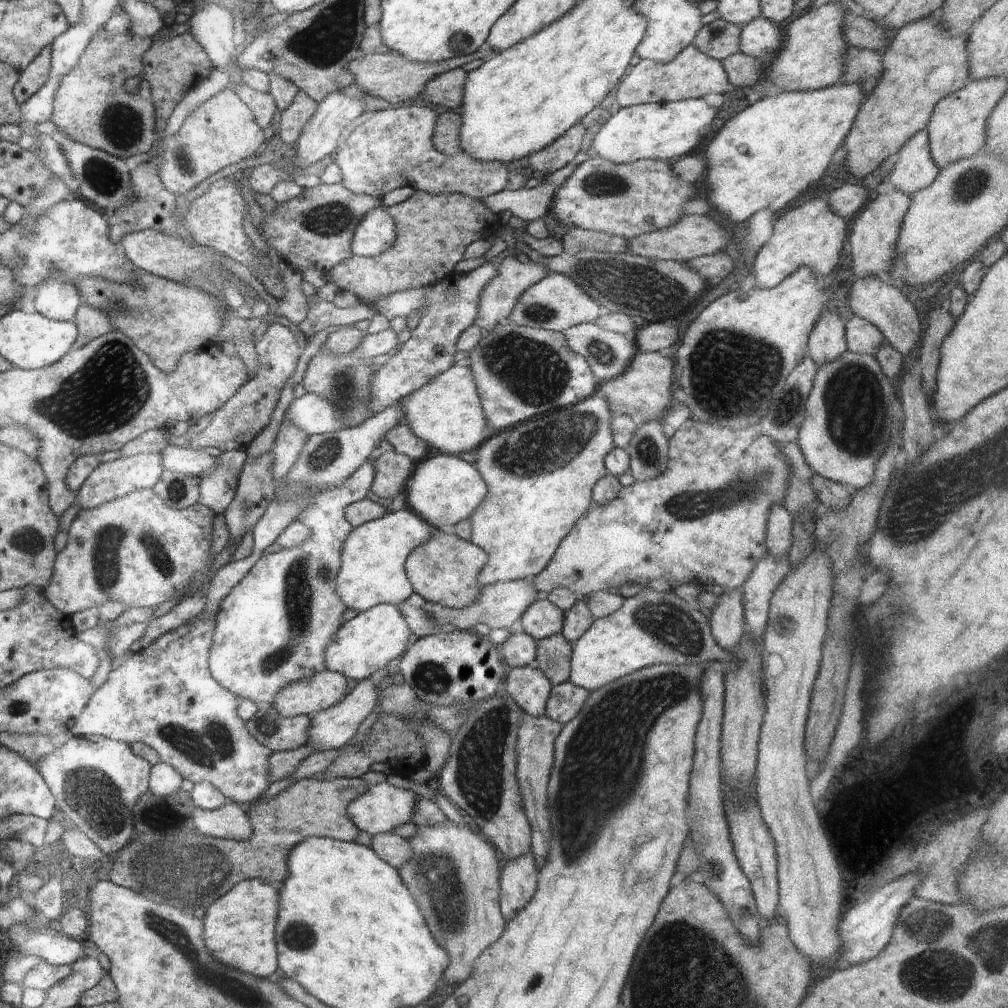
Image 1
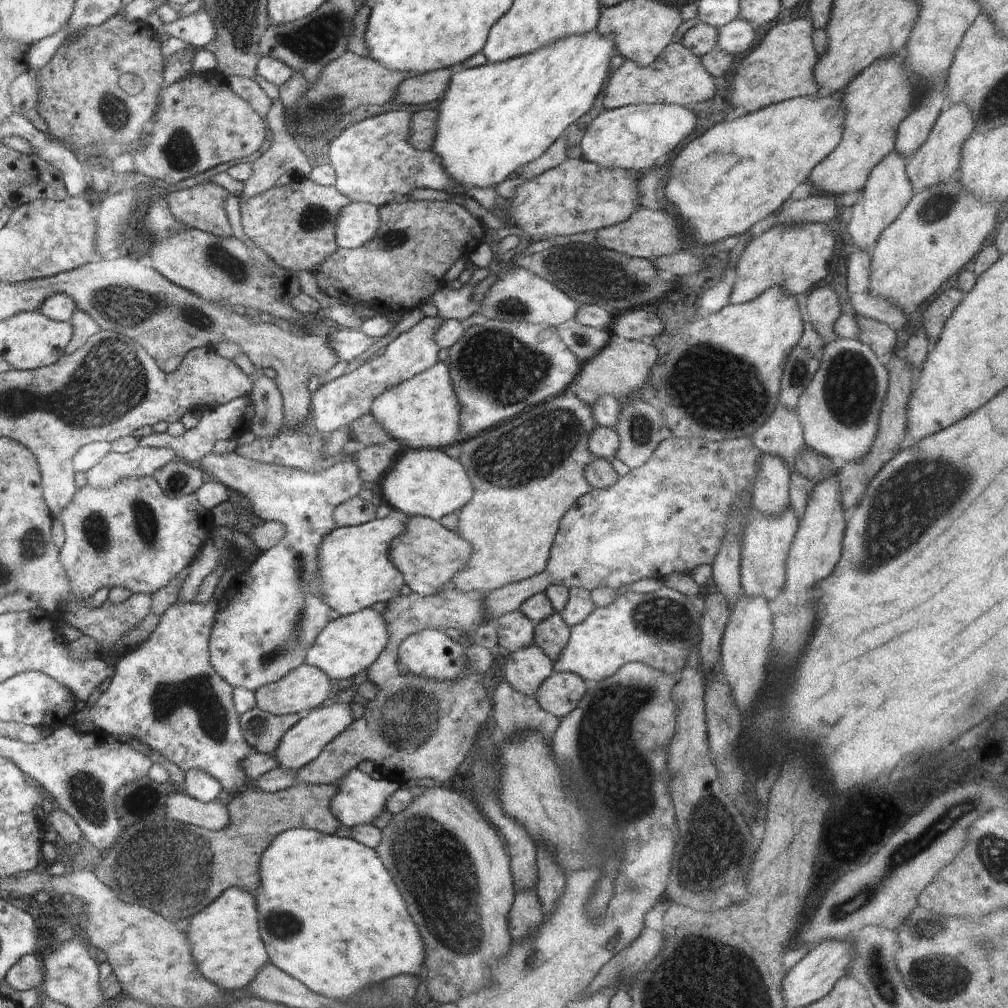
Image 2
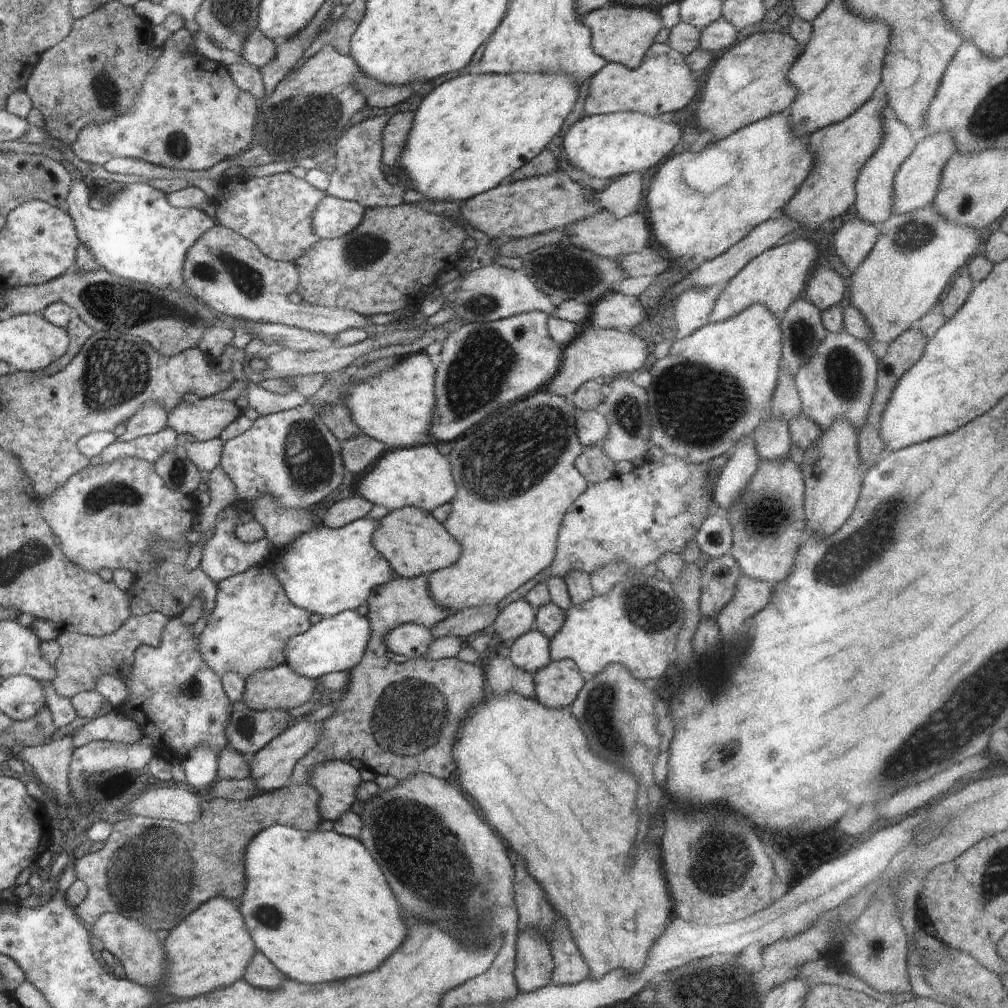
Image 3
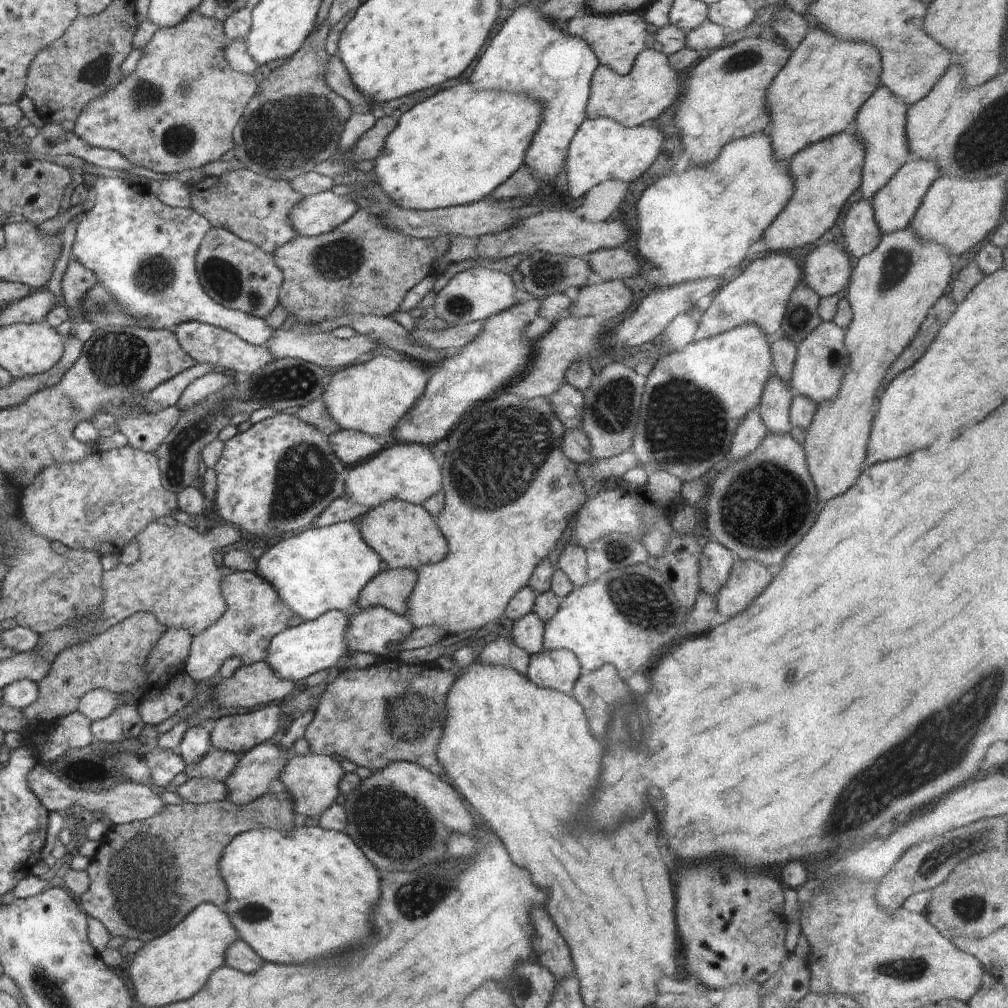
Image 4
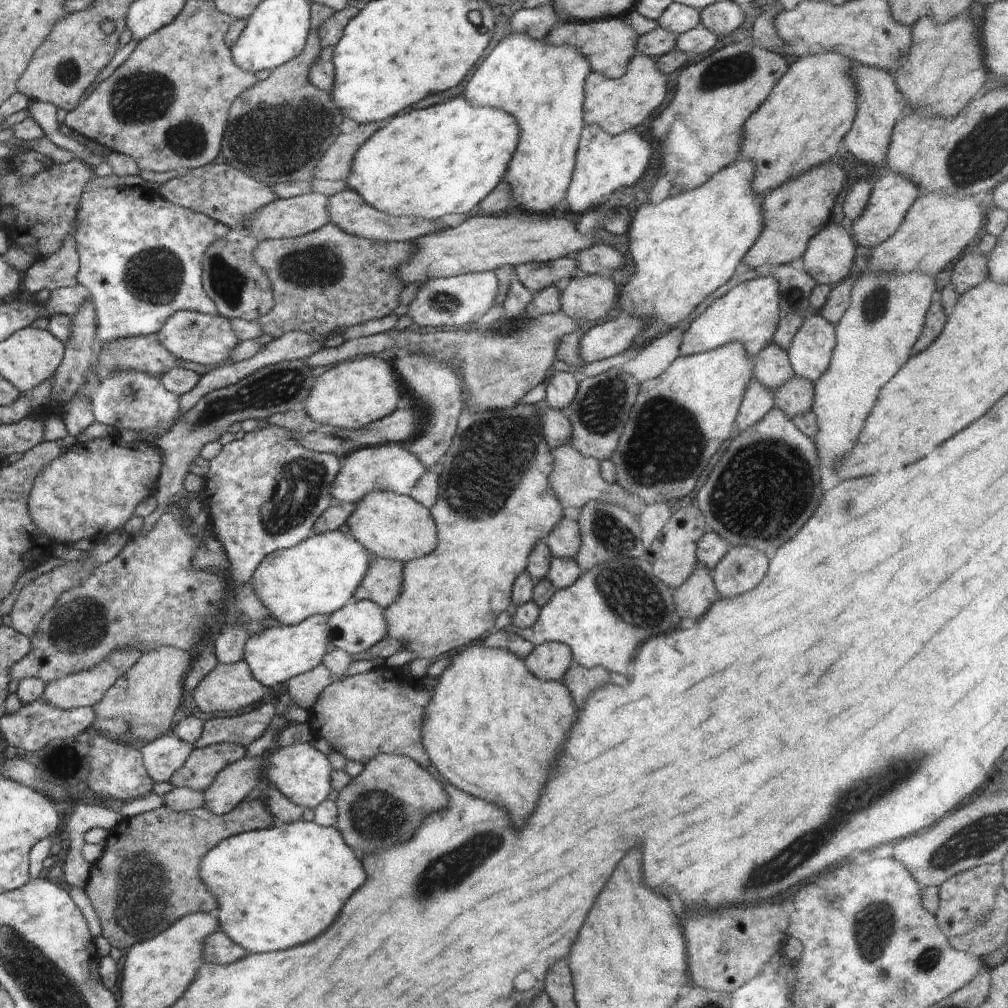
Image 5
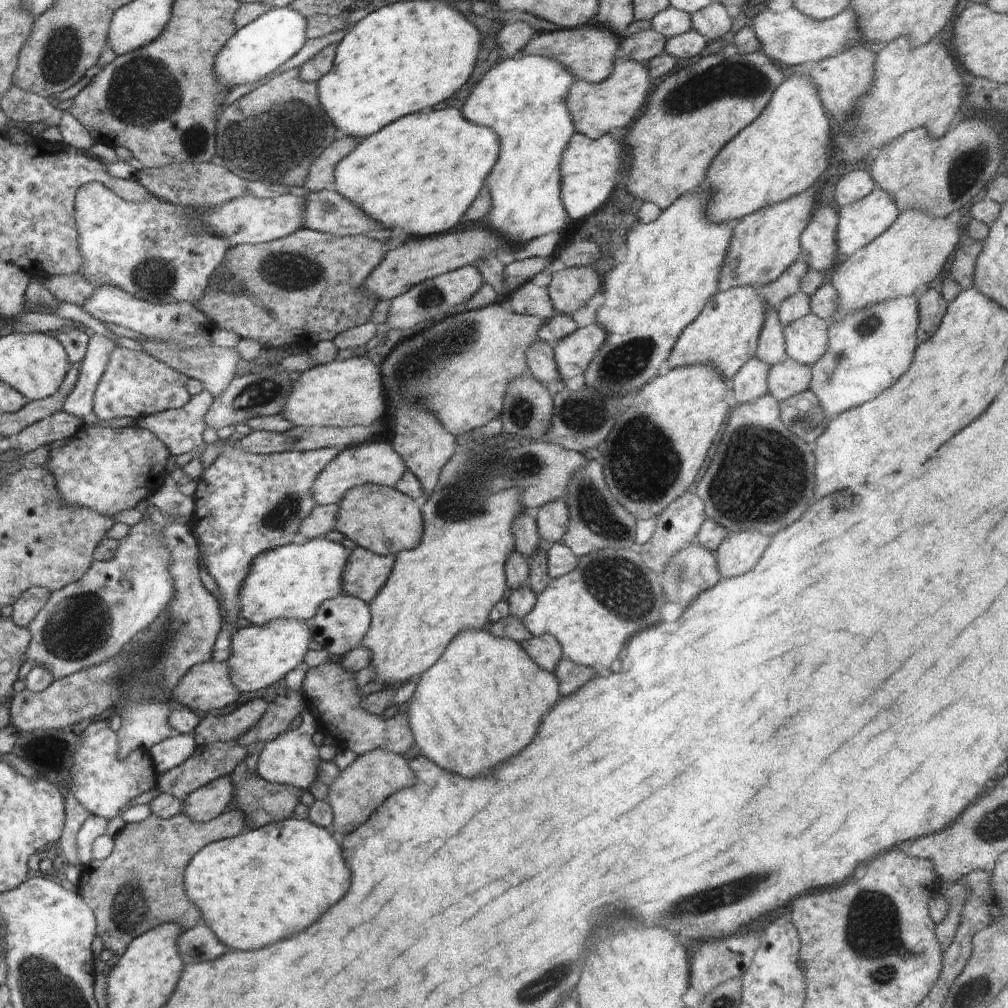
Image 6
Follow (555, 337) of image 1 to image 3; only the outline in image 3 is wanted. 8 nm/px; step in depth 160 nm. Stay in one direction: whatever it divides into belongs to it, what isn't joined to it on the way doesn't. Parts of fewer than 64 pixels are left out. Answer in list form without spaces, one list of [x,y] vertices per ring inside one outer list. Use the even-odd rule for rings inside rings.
[[[530,311],[505,319],[487,323],[465,323],[450,333],[442,343],[440,352],[442,362],[436,369],[435,394],[436,408],[432,414],[430,436],[438,442],[448,442],[460,438],[470,426],[478,424],[492,412],[506,404],[526,398],[528,394],[545,388],[547,382],[556,374],[561,363],[563,348],[550,336],[548,315],[542,311]]]

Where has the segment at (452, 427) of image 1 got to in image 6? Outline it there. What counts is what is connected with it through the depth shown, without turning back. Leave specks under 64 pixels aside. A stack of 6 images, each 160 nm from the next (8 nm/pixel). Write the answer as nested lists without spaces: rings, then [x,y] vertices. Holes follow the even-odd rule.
[[[356,354],[346,360],[330,360],[296,374],[296,382],[281,414],[296,426],[371,426],[387,412],[387,397],[379,367],[364,354]]]

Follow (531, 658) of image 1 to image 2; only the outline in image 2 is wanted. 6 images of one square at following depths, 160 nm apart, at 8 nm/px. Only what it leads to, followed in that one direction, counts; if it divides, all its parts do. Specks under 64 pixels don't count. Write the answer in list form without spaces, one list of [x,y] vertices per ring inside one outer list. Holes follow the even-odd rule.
[[[519,610],[499,616],[495,625],[497,644],[510,652],[523,649],[533,642],[536,624]]]

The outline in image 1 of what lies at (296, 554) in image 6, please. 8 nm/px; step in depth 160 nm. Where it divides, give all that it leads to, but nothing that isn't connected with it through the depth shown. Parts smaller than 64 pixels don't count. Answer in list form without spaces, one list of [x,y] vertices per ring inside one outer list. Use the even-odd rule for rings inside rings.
[[[407,506],[398,512],[385,514],[381,518],[368,521],[348,534],[348,538],[344,540],[340,558],[340,570],[338,578],[336,578],[336,594],[340,596],[340,600],[348,609],[352,609],[358,613],[365,612],[380,602],[402,605],[414,594],[412,584],[406,575],[406,560],[410,558],[410,554],[414,552],[414,548],[420,548],[420,544],[428,542],[432,536],[434,527],[430,526],[426,520],[409,509]]]

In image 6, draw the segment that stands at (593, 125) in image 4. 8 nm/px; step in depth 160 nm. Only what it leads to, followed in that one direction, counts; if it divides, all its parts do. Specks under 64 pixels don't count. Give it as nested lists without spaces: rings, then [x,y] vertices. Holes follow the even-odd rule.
[[[580,132],[572,136],[568,148],[560,160],[560,176],[562,176],[562,203],[570,222],[588,220],[596,212],[600,212],[614,184],[616,174],[622,162],[622,146],[612,140],[608,134],[598,139],[588,138]]]

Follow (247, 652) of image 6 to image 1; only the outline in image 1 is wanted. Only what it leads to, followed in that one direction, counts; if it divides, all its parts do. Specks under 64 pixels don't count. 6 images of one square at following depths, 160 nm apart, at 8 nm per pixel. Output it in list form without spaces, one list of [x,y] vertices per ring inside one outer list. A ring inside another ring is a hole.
[[[389,603],[378,604],[358,613],[352,620],[344,621],[332,642],[326,646],[324,664],[328,671],[342,674],[348,680],[362,681],[388,666],[392,660],[400,658],[413,641],[410,626],[406,624],[406,618],[400,612],[399,606],[390,606]]]

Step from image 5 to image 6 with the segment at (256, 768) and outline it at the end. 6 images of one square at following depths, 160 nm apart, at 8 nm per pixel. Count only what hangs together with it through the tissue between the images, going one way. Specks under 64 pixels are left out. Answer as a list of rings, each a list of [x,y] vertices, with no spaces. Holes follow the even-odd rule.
[[[230,775],[212,780],[212,783],[188,795],[182,801],[182,813],[198,822],[207,822],[222,814],[234,798],[234,784]]]

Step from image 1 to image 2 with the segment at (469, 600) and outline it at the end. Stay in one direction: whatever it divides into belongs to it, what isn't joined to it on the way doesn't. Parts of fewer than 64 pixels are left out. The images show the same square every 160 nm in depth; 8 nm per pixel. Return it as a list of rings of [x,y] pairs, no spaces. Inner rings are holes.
[[[414,515],[405,518],[404,524],[405,531],[392,539],[389,557],[392,565],[404,577],[405,584],[419,596],[432,595],[450,585],[452,576],[467,565],[472,545],[460,540],[460,536],[434,519]]]

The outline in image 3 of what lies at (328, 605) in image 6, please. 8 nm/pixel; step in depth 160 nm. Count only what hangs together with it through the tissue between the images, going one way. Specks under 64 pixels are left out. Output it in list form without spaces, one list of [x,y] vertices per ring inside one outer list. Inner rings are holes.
[[[416,623],[397,624],[383,638],[390,655],[404,654],[408,658],[424,658],[428,645],[434,640],[431,630]]]

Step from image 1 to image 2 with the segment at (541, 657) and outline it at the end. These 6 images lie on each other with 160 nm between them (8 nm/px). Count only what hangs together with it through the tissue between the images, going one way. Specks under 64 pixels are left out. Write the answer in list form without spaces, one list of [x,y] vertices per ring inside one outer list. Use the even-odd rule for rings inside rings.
[[[555,612],[535,625],[533,642],[555,663],[564,650],[570,633],[571,628],[566,624],[561,613]]]

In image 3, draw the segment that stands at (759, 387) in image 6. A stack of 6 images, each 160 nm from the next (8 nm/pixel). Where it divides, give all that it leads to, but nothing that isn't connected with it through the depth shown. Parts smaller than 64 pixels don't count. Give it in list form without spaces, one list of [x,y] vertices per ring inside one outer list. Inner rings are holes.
[[[753,437],[742,438],[736,452],[730,458],[726,458],[726,464],[713,488],[712,499],[718,502],[720,513],[726,514],[734,500],[739,499],[760,461],[761,456]]]

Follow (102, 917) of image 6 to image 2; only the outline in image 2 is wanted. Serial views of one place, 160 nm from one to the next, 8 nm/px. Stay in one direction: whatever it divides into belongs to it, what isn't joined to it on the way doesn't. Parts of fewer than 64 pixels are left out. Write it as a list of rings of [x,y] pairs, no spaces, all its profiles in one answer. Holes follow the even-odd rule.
[[[297,783],[274,793],[266,793],[249,786],[246,790],[236,792],[232,800],[228,802],[226,808],[229,825],[218,831],[188,825],[175,819],[170,820],[167,814],[164,814],[162,804],[158,802],[156,812],[142,816],[142,822],[138,820],[138,822],[134,822],[134,826],[124,830],[124,836],[120,836],[120,844],[116,844],[116,848],[110,848],[108,854],[104,856],[104,860],[96,862],[96,870],[92,870],[92,872],[103,884],[115,891],[119,900],[150,908],[152,912],[160,912],[160,916],[164,916],[166,920],[190,918],[196,912],[203,911],[204,908],[218,901],[228,888],[237,887],[250,894],[255,894],[258,891],[258,884],[262,885],[258,862],[262,859],[270,842],[275,838],[275,834],[299,827],[326,835],[335,835],[337,829],[342,825],[329,810],[330,802],[336,792],[336,784]]]

